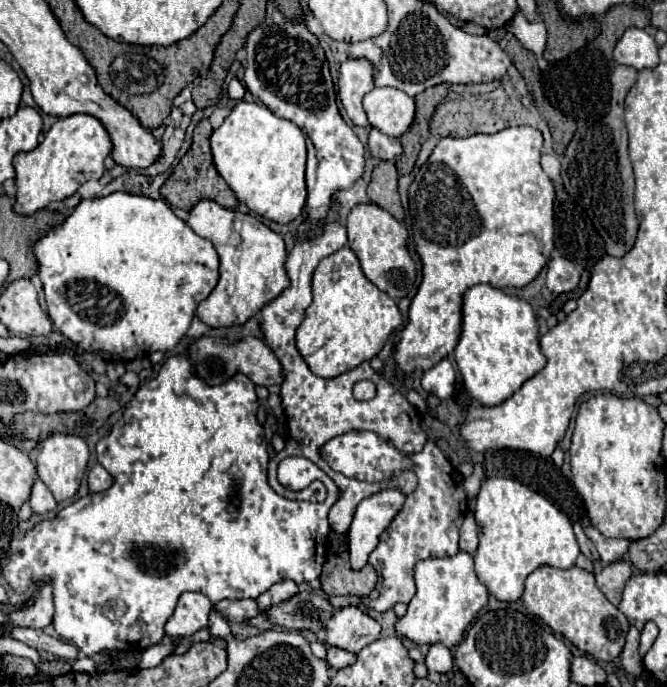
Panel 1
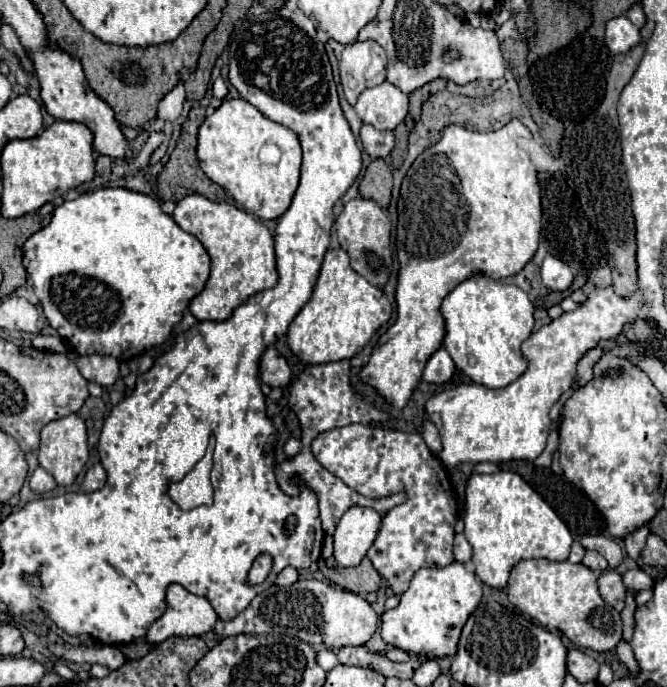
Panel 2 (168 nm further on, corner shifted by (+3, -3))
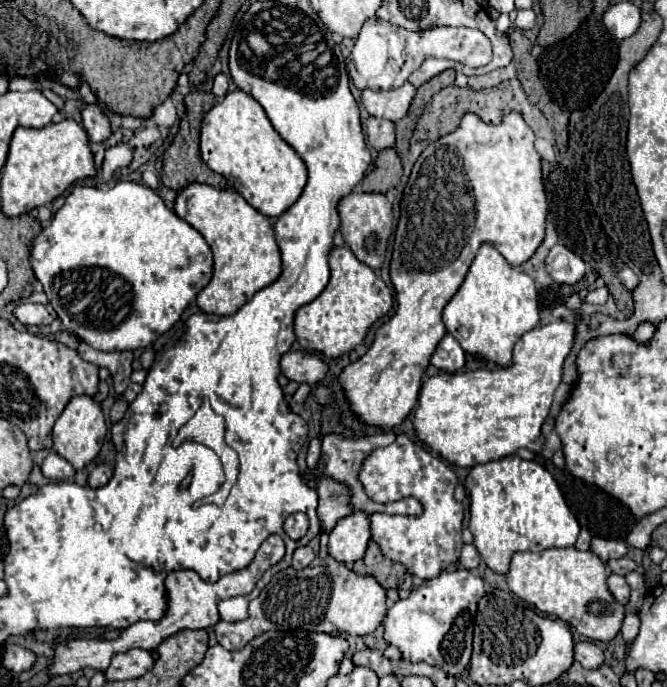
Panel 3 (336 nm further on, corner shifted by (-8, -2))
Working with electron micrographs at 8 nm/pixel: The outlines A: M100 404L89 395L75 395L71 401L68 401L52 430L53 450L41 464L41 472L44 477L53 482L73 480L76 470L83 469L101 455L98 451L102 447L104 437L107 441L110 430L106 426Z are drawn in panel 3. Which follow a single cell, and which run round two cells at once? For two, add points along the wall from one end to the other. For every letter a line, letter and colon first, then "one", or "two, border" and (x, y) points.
A: two, border (52, 450), (61, 455), (75, 470)

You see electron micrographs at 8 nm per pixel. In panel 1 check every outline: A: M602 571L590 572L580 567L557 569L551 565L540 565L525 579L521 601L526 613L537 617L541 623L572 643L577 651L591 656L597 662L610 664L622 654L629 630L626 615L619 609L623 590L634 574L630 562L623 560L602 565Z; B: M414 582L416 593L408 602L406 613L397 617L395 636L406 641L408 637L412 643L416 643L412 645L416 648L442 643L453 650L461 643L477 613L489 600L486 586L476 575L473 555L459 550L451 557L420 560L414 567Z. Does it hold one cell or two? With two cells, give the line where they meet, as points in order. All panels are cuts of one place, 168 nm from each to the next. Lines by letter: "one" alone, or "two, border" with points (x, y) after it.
A: two, border (595, 573), (594, 580), (599, 590), (613, 604), (618, 606)
B: one

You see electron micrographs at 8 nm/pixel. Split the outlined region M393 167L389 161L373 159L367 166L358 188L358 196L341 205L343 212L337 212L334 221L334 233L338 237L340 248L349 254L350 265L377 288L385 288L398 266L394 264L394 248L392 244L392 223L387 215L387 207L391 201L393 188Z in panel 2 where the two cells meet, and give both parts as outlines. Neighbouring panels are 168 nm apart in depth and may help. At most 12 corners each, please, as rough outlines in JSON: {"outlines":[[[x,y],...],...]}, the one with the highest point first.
{"outlines":[[[373,159],[358,188],[387,210],[393,188],[389,161]],[[361,195],[341,205],[334,233],[350,265],[385,288],[394,264],[386,210]]]}

